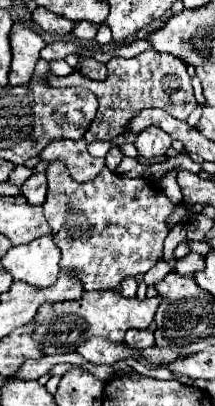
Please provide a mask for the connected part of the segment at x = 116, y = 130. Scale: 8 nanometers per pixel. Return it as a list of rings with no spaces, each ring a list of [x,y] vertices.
[[[144,51],[132,59],[122,59],[122,57],[112,57],[108,61],[108,77],[106,81],[92,81],[80,75],[78,71],[70,73],[68,77],[48,77],[54,87],[84,87],[90,89],[98,97],[98,113],[96,119],[90,123],[84,141],[108,141],[120,133],[124,133],[126,121],[136,115],[138,111],[146,107],[160,107],[166,109],[172,117],[186,121],[190,111],[196,107],[196,99],[192,93],[192,83],[190,75],[186,71],[186,65],[170,55],[170,53],[158,53],[158,51]]]

